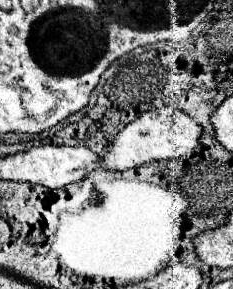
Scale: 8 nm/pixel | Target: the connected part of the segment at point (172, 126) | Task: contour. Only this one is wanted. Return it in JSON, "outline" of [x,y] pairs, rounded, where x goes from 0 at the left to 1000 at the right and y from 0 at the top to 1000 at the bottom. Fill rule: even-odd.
{"outline":[[[708,367],[682,381],[639,381],[597,394],[571,422],[554,422],[451,512],[451,526],[425,547],[425,581],[442,588],[545,588],[605,574],[648,554],[717,554],[717,547],[777,547],[811,533],[845,498],[863,471],[863,436],[820,415],[794,388],[777,388],[751,367]]]}

